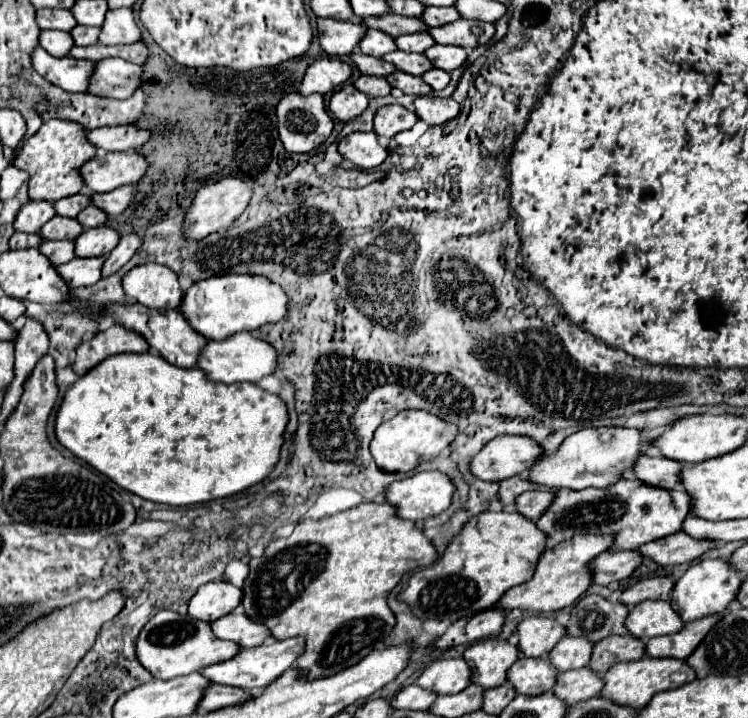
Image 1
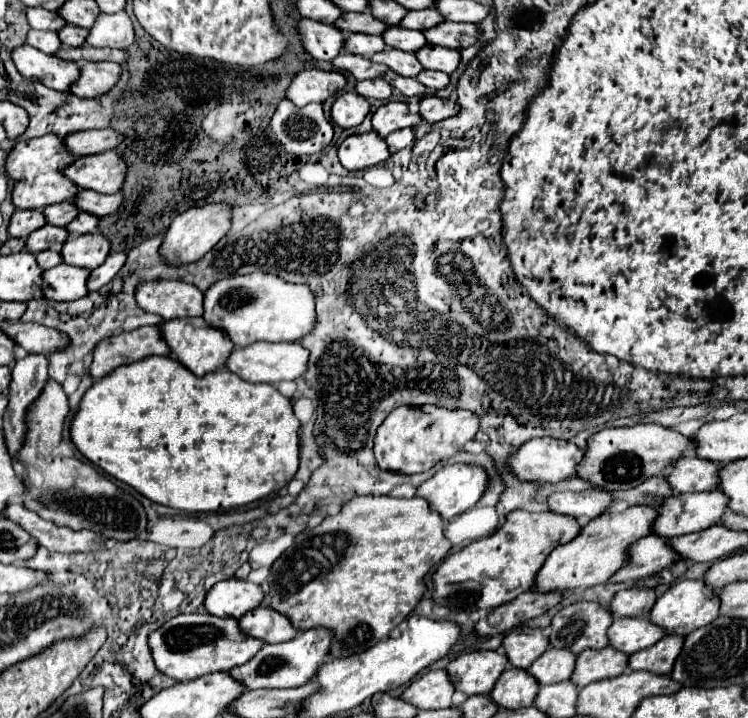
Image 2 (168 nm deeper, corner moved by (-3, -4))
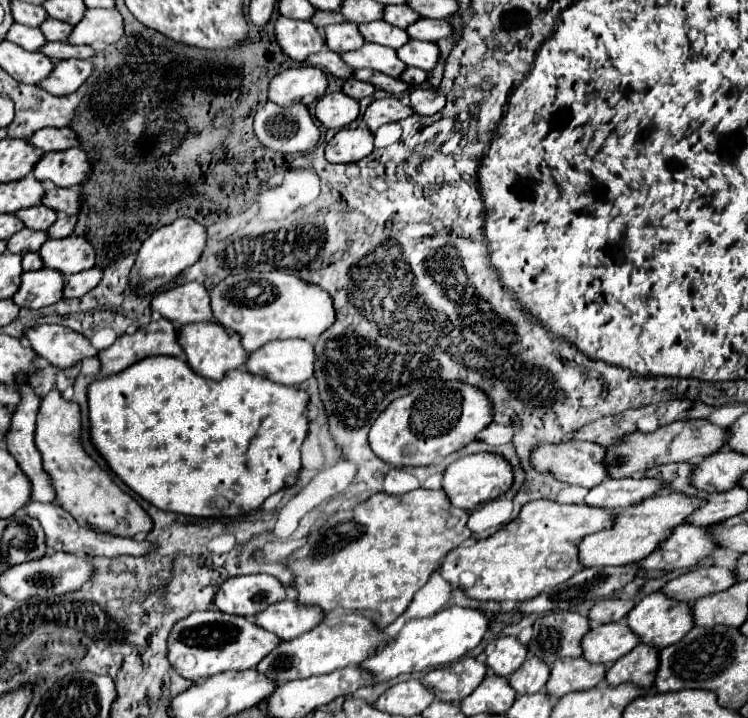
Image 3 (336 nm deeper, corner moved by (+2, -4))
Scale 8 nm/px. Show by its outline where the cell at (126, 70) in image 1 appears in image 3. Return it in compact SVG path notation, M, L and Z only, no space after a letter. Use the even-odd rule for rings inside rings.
M64 60L64 62L56 62L52 76L48 76L44 82L40 82L40 88L48 90L50 94L56 96L64 96L64 94L72 94L76 92L94 72L94 64L90 60Z

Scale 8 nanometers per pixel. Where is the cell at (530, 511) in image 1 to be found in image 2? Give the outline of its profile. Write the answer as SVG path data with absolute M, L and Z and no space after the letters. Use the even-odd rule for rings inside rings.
M593 486L583 492L555 492L549 496L547 504L551 512L569 514L581 520L591 520L601 516L613 504L613 496L611 492Z

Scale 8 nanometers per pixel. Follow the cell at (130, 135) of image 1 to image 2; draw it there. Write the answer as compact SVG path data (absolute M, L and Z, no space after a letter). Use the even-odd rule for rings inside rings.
M103 128L103 130L83 130L83 132L67 134L63 138L63 144L75 156L89 156L117 148L121 140L123 140L121 134L117 134L111 128Z

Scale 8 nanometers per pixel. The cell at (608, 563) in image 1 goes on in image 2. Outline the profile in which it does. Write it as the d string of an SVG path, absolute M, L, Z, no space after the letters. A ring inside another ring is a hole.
M649 534L649 538L641 538L629 548L629 562L623 566L611 582L627 582L653 576L663 568L675 564L679 554L669 546L669 538L661 538L659 534Z

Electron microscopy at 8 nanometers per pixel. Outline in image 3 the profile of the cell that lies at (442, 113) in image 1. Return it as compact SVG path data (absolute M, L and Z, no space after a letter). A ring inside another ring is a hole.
M416 88L410 92L410 106L420 116L432 116L446 106L446 96L436 92L436 90Z

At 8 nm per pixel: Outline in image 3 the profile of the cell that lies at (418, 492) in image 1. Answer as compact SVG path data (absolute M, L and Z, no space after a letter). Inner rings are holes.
M472 454L452 462L442 474L442 490L446 492L452 506L472 510L478 504L498 498L512 486L512 468L500 454Z

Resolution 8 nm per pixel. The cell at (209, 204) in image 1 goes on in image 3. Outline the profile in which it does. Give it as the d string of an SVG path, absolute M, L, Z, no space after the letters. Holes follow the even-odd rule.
M186 216L176 218L172 224L158 228L138 250L136 264L132 266L132 272L130 272L130 284L136 286L136 292L150 294L158 286L172 282L174 276L178 276L184 268L192 266L200 258L200 254L206 248L206 238L208 238L206 228L200 222Z

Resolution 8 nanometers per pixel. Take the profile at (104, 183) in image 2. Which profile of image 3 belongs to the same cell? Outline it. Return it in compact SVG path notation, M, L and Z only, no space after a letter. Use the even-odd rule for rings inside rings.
M72 148L64 152L48 152L34 168L34 176L40 182L52 182L60 188L72 188L88 182L92 174L92 164L82 148Z

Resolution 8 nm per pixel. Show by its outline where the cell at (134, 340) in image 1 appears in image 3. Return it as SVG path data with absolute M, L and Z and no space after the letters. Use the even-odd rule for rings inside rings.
M160 318L150 322L150 326L136 330L134 334L122 334L118 340L98 352L98 360L102 364L102 374L118 374L134 362L148 356L176 356L182 358L184 352L176 342L176 328L170 320Z

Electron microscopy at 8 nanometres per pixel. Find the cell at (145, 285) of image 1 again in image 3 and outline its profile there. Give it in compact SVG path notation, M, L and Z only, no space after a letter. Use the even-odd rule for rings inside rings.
M188 282L156 294L150 302L150 310L158 312L176 326L212 320L208 290L196 282Z

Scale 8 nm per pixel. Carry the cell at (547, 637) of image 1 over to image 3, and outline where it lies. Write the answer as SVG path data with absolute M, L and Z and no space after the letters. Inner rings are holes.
M516 636L496 638L486 646L486 664L500 676L514 674L526 660L528 646L522 644Z

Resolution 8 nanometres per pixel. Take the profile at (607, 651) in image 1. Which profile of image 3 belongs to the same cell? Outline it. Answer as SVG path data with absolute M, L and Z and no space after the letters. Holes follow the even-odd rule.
M560 658L552 664L552 674L546 684L546 692L560 698L568 692L594 688L606 678L604 664L592 664L586 658Z

